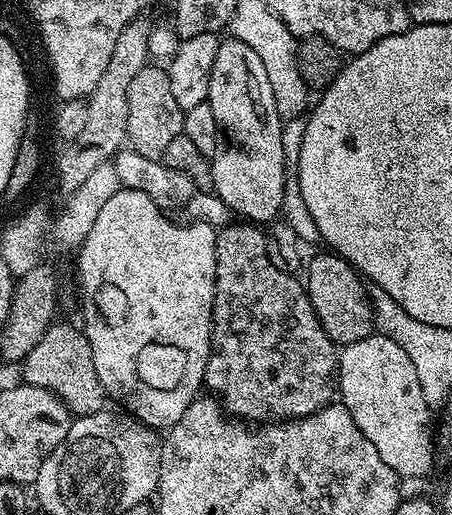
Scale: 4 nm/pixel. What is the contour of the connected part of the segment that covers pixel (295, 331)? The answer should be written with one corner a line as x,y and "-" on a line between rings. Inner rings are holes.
229,223
214,235
216,279
205,388
231,418
243,423
277,423
307,417
335,400
336,346
320,327
305,284
295,274
272,267
272,259
266,254
265,232
254,223
238,224
242,225

